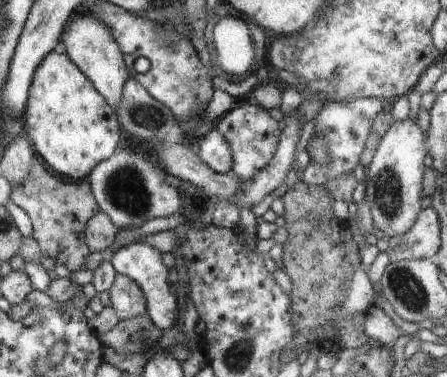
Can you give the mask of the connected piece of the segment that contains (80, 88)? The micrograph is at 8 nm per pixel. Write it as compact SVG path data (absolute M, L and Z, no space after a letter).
M51 51L35 69L24 108L23 130L29 134L40 159L57 174L87 180L97 164L123 145L122 130L114 108L66 55Z

